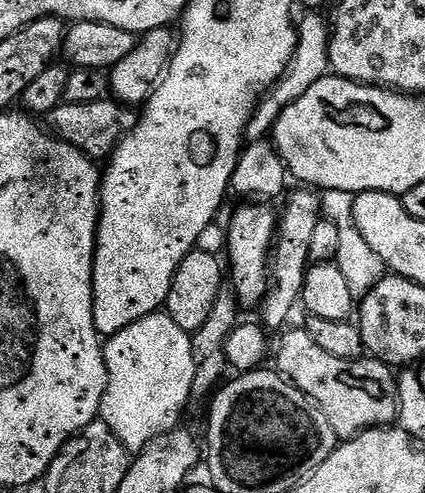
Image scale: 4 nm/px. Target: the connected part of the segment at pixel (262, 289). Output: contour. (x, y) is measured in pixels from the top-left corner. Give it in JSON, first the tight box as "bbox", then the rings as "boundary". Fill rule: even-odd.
{"bbox":[225,207,277,308],"boundary":[[[243,207],[235,216],[231,223],[226,224],[227,246],[225,248],[226,258],[231,258],[231,267],[229,263],[229,279],[233,284],[233,290],[238,298],[240,308],[247,307],[258,308],[267,297],[269,290],[269,260],[272,258],[275,241],[277,238],[277,211],[271,207]]]}

